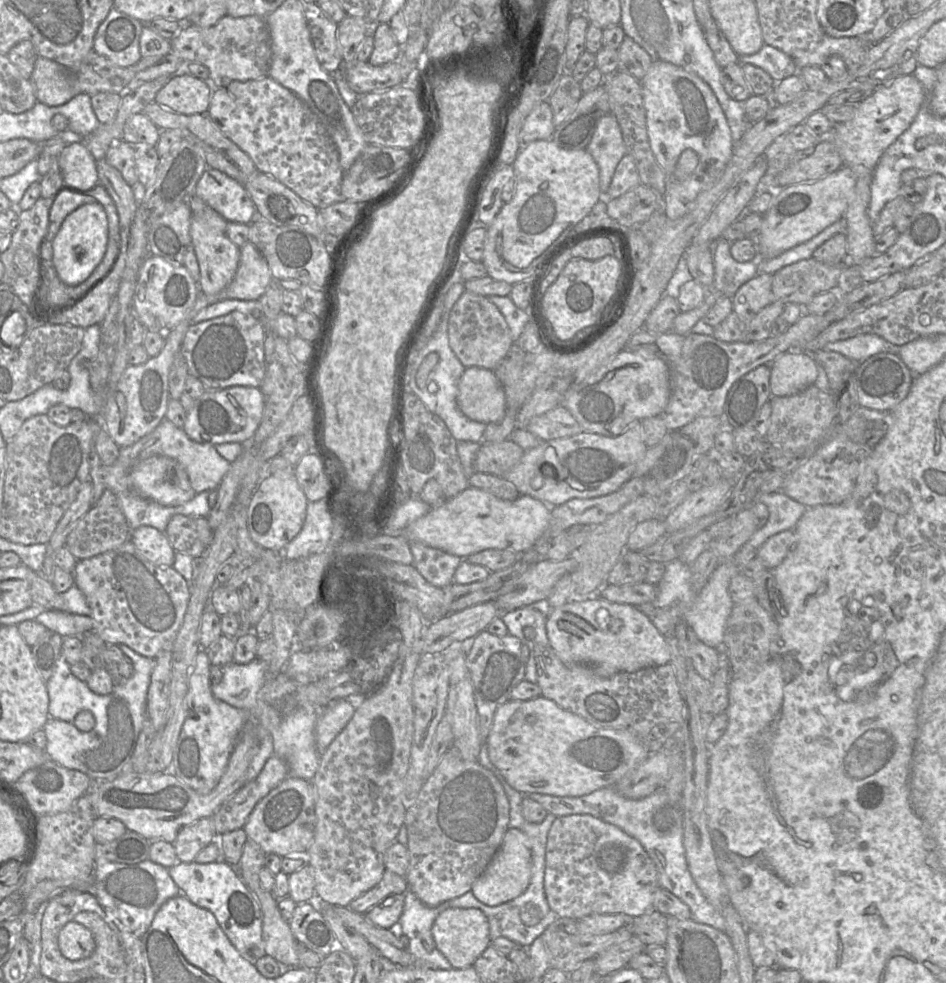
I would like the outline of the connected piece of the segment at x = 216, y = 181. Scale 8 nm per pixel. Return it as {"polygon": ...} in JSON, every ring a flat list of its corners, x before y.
{"polygon":[[207,167,195,194,228,222,249,224,256,218,256,208,244,185,225,173]]}

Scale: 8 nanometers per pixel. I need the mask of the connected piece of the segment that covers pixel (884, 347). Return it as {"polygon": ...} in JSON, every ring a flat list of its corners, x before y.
{"polygon":[[861,334,845,340,830,342,825,351,836,351,855,363,862,363,869,357,882,352,896,352,898,347,876,334]]}

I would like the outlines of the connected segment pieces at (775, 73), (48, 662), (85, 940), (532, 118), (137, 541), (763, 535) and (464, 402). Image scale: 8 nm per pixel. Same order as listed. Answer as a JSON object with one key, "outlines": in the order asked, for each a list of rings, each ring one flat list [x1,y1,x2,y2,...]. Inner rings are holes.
{"outlines":[[[766,43,755,54,738,56,738,63,752,64,763,69,775,82,798,73,799,69,791,56]],[[47,630,40,641,31,647,35,667,45,683,55,672,62,654,63,638,59,633]],[[69,921,59,932,58,946,61,954,71,960,90,957,96,948,92,932,75,921]],[[547,101,536,105,524,120,520,130,521,147,535,140,550,139,555,130,552,119,552,109]],[[140,526,132,530,130,541,151,563,159,566,173,566,176,551,164,532,151,526]],[[783,492,760,494,758,501,767,506,769,517,766,524,759,528,748,541,755,549,771,536,793,529,807,509,805,505]],[[479,367,464,370,456,402,466,417,486,425,500,420,506,411,505,392,494,371]]]}

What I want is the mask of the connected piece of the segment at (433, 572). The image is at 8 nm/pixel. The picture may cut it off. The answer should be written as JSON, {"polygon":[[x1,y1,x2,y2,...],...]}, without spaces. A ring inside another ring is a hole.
{"polygon":[[410,541,410,549,413,566,426,581,442,589,453,583,454,573,462,558,418,541]]}

